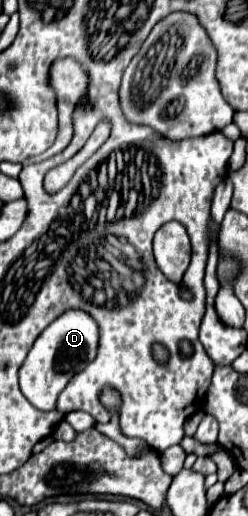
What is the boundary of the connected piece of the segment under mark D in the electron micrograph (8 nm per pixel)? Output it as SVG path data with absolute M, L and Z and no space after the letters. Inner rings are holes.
M69 310L61 314L33 344L31 352L27 354L21 370L19 370L19 384L25 398L39 410L55 410L59 392L67 386L71 376L77 368L87 366L93 356L97 354L97 326L89 314L79 310Z

